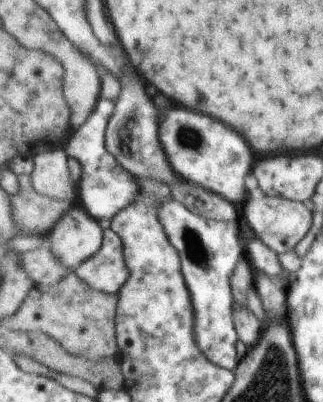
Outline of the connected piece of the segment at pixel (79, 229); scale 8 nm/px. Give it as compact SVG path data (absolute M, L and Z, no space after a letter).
M78 204L58 222L49 234L48 245L63 267L76 271L79 265L99 252L105 231L98 222Z

